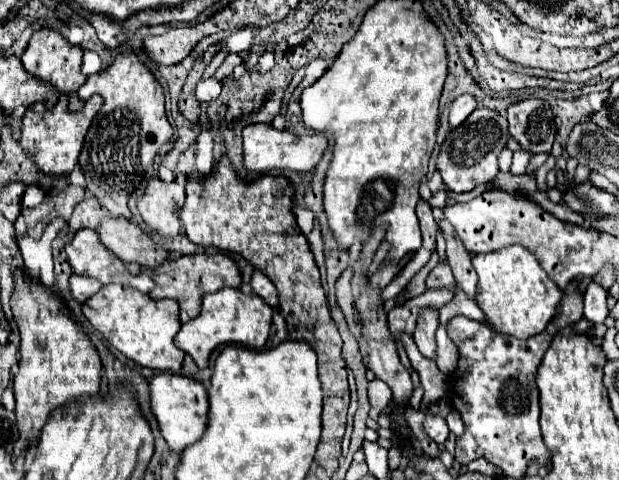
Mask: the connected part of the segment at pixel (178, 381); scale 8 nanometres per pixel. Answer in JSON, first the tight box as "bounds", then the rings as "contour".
{"bounds":[149,373,207,453],"contour":[[[159,373],[149,379],[149,399],[151,399],[151,413],[159,423],[161,435],[175,453],[189,447],[205,431],[207,391],[193,377],[175,375],[175,373]]]}

